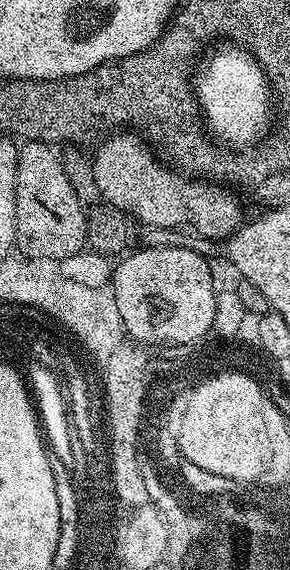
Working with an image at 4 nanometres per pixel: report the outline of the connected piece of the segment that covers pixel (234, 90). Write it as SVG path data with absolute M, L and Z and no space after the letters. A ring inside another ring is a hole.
M224 45L202 67L202 72L196 79L196 103L200 115L206 118L206 127L222 143L230 147L250 147L261 140L271 130L270 101L272 102L271 86L266 79L262 67L254 60L254 56L237 45Z

